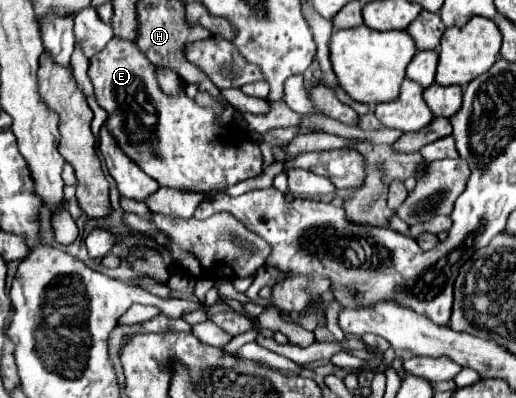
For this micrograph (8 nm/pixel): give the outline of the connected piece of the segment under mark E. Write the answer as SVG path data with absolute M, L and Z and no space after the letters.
M113 37L101 53L91 57L91 65L87 73L95 87L97 103L107 111L105 127L117 141L119 149L133 163L137 163L147 175L151 175L161 187L171 187L183 193L209 193L261 175L263 157L259 145L249 141L247 131L241 131L237 125L217 127L215 113L211 109L199 107L185 93L179 97L165 95L157 85L155 65L149 63L149 59L145 59L139 53L133 41Z

